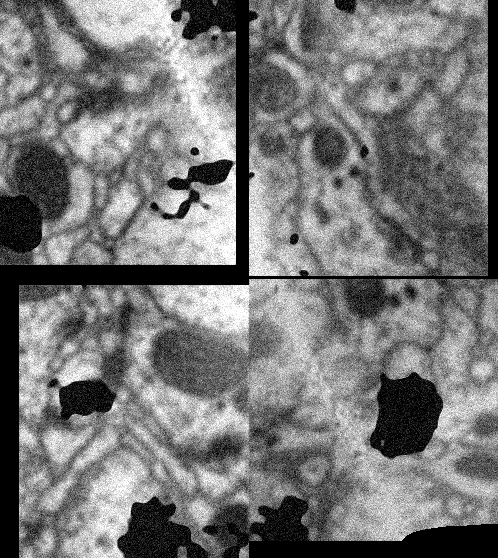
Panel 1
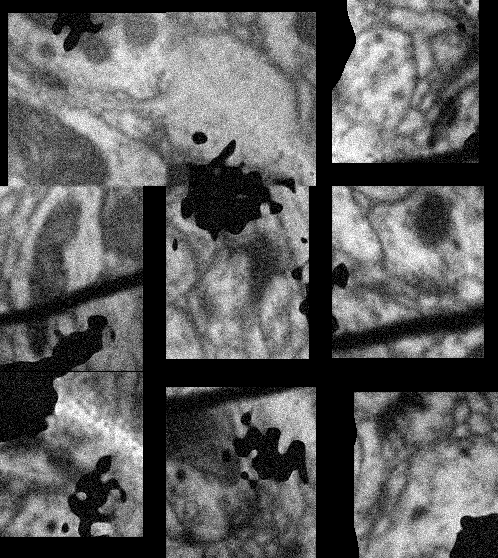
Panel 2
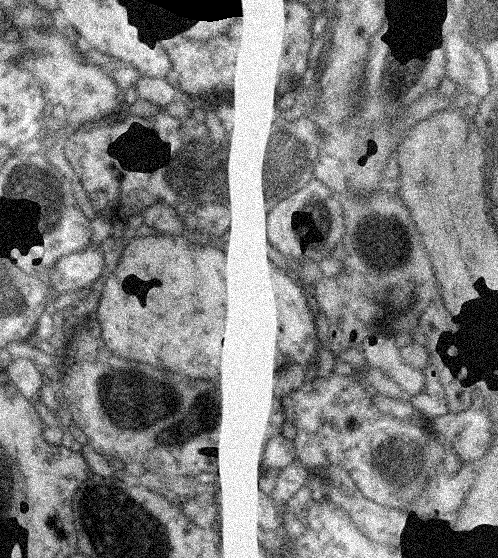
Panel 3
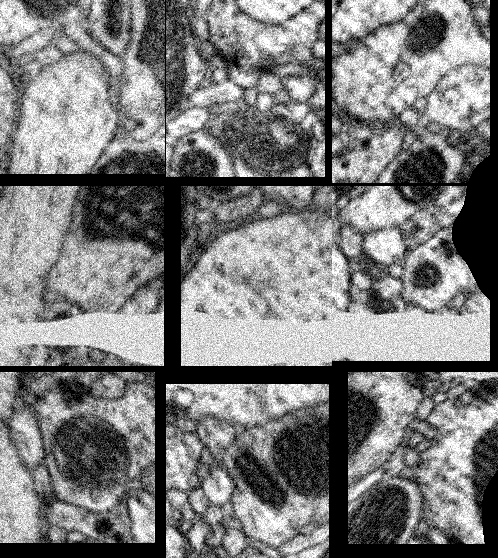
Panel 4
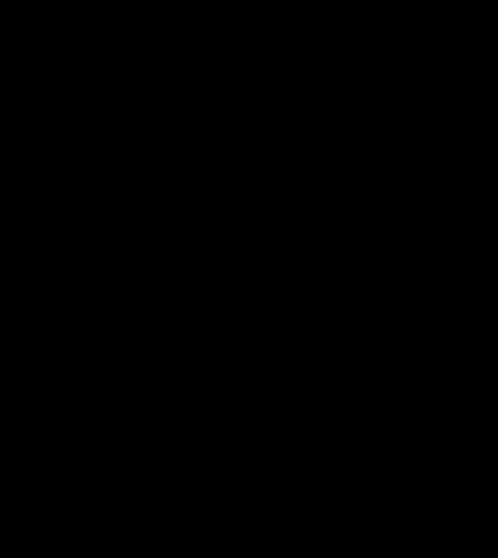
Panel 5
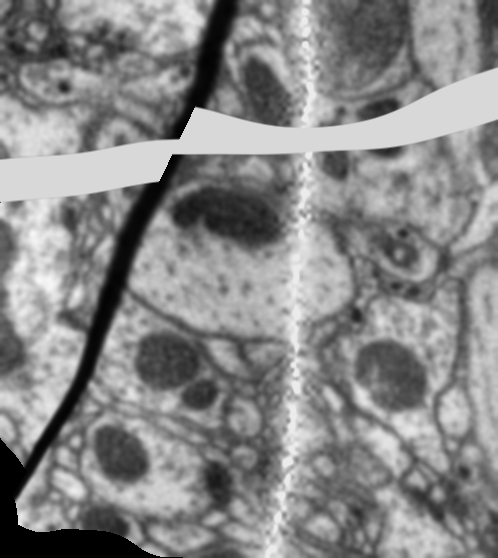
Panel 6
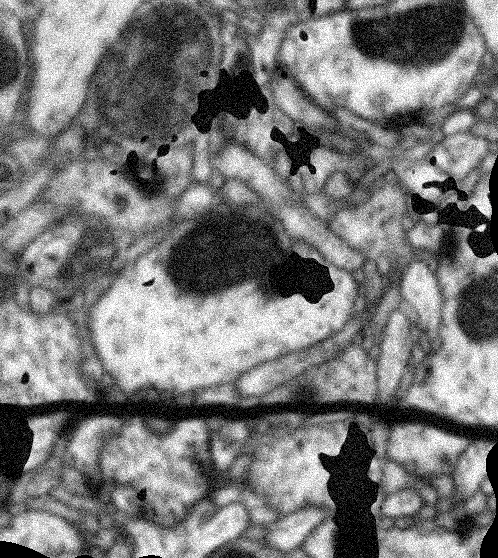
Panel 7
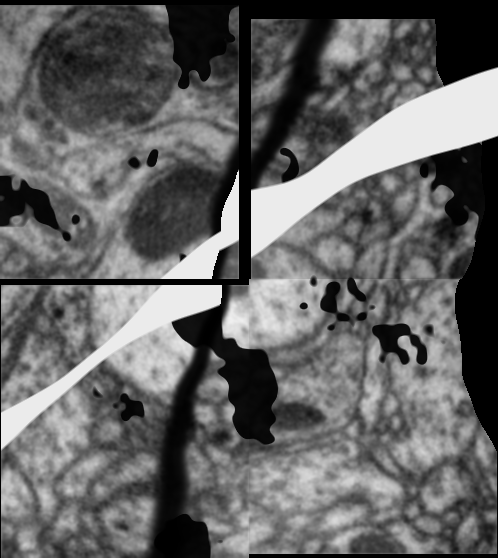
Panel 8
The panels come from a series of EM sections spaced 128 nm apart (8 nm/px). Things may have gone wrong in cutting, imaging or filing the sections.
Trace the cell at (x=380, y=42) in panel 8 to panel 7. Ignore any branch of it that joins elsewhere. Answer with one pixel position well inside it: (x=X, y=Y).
(x=391, y=68)

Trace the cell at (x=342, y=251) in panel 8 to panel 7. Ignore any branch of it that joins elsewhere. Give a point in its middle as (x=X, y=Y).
(x=279, y=198)

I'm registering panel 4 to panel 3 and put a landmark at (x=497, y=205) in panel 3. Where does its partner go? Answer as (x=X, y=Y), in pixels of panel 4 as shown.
(x=3, y=167)

